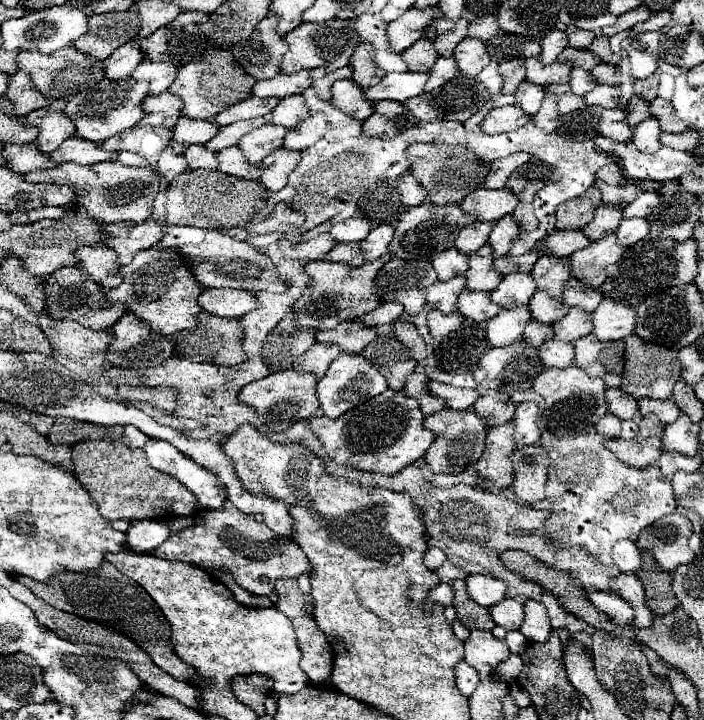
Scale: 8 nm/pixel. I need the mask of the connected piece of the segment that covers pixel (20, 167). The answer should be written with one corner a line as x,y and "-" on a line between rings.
7,144
3,148
3,158
7,158
5,166
9,170
15,170
17,174
25,174
29,170
45,170
55,166
49,154
39,154
37,146
31,144

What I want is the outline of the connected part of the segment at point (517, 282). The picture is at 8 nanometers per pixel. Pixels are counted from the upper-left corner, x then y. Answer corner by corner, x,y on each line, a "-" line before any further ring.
507,274
491,292
491,300
501,308
515,308
527,304
535,290
537,286
531,274

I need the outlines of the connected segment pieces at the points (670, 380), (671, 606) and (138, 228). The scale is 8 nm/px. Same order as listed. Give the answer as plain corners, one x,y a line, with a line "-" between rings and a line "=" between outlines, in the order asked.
629,336
625,340
625,370
621,390
631,394
635,400
653,398
653,400
667,400
673,394
673,386
681,376
681,366
677,360
677,352
649,344
637,336
=
643,552
643,566
639,568
637,578
643,582
647,608
655,616
671,614
671,610
675,610
679,606
673,596
673,590
671,590
671,574
663,572
655,564
651,552
=
155,220
145,222
117,222
103,228
103,246
117,252
117,264
125,266
141,250
151,248
165,236
167,228

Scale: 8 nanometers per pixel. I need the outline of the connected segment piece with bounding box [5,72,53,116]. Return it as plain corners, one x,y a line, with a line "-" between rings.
15,72
9,76
5,96
13,104
13,108
9,112
11,116
25,116
25,114
39,110
43,106
49,106
53,102
53,98
45,98
33,88
33,84
29,82
29,76
25,72

